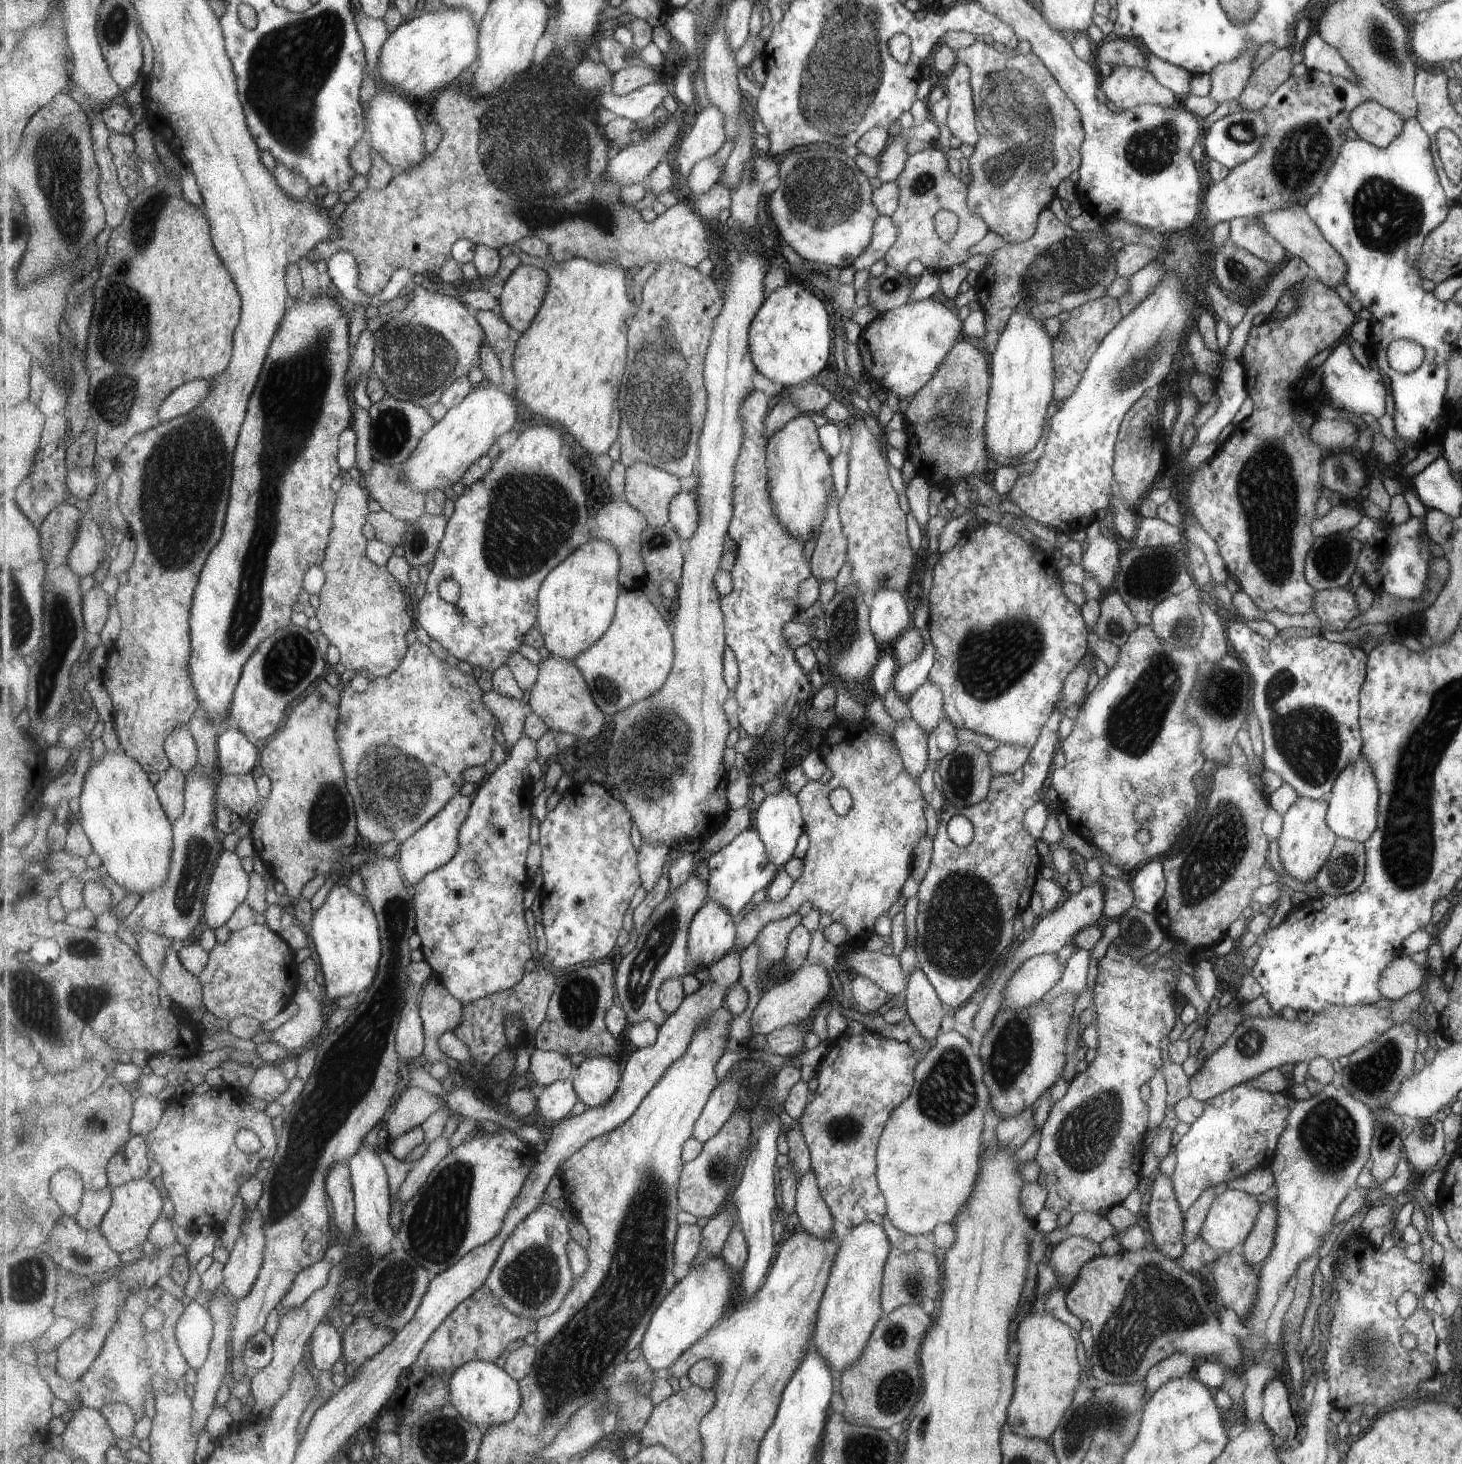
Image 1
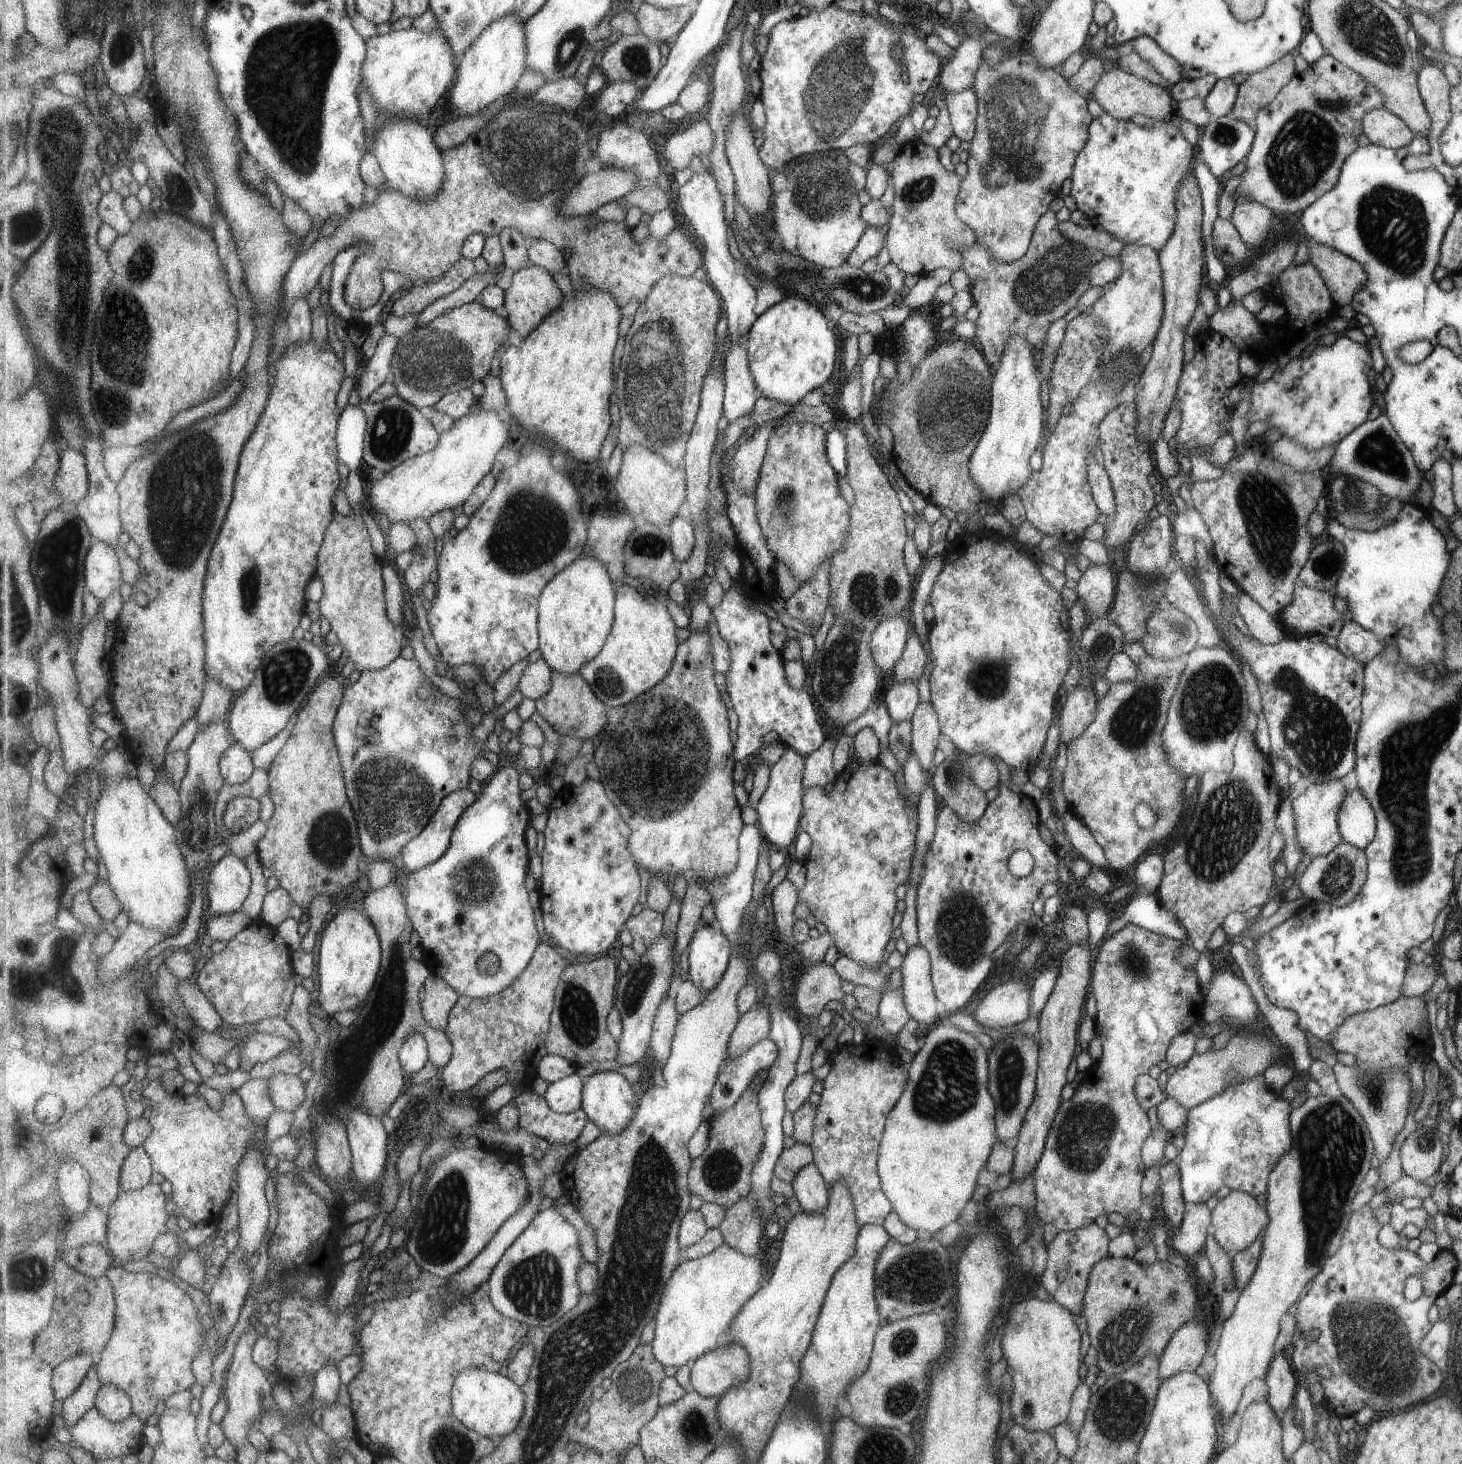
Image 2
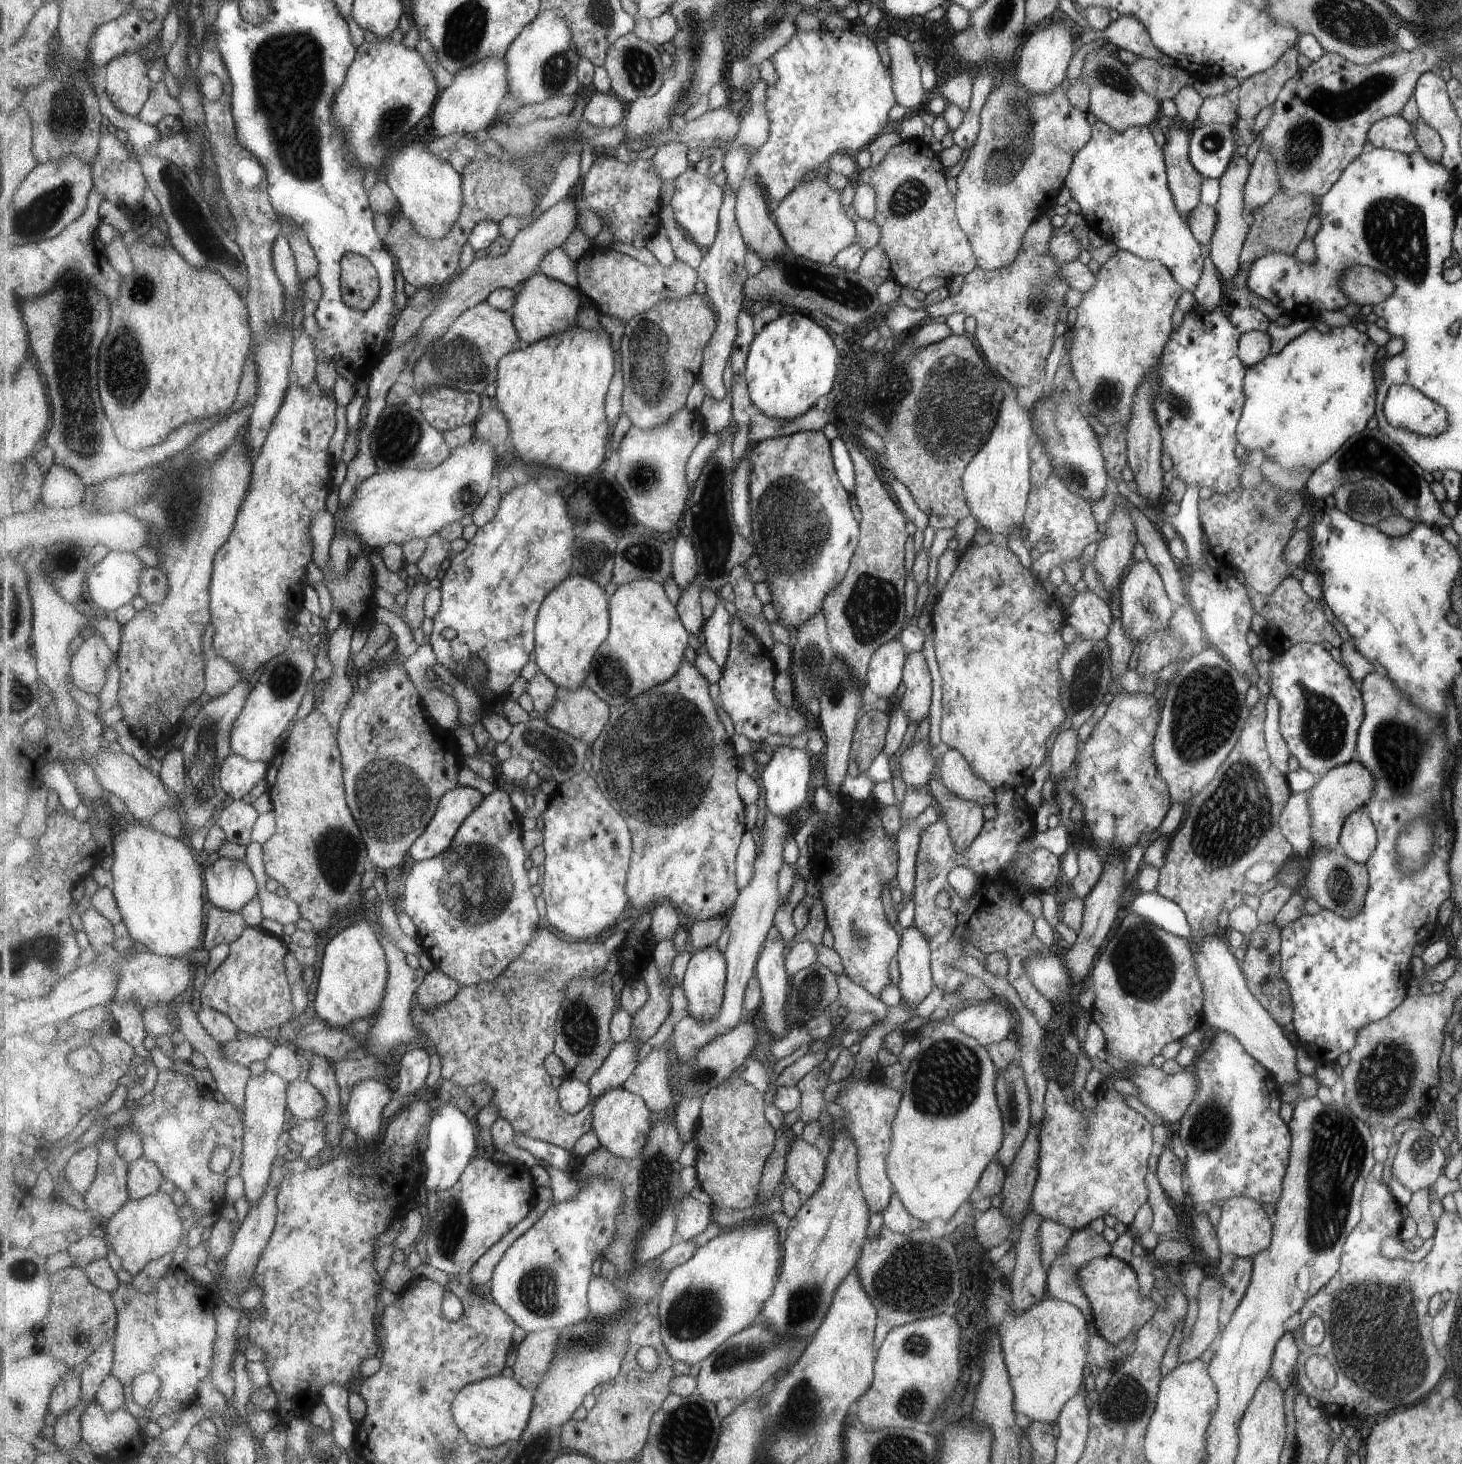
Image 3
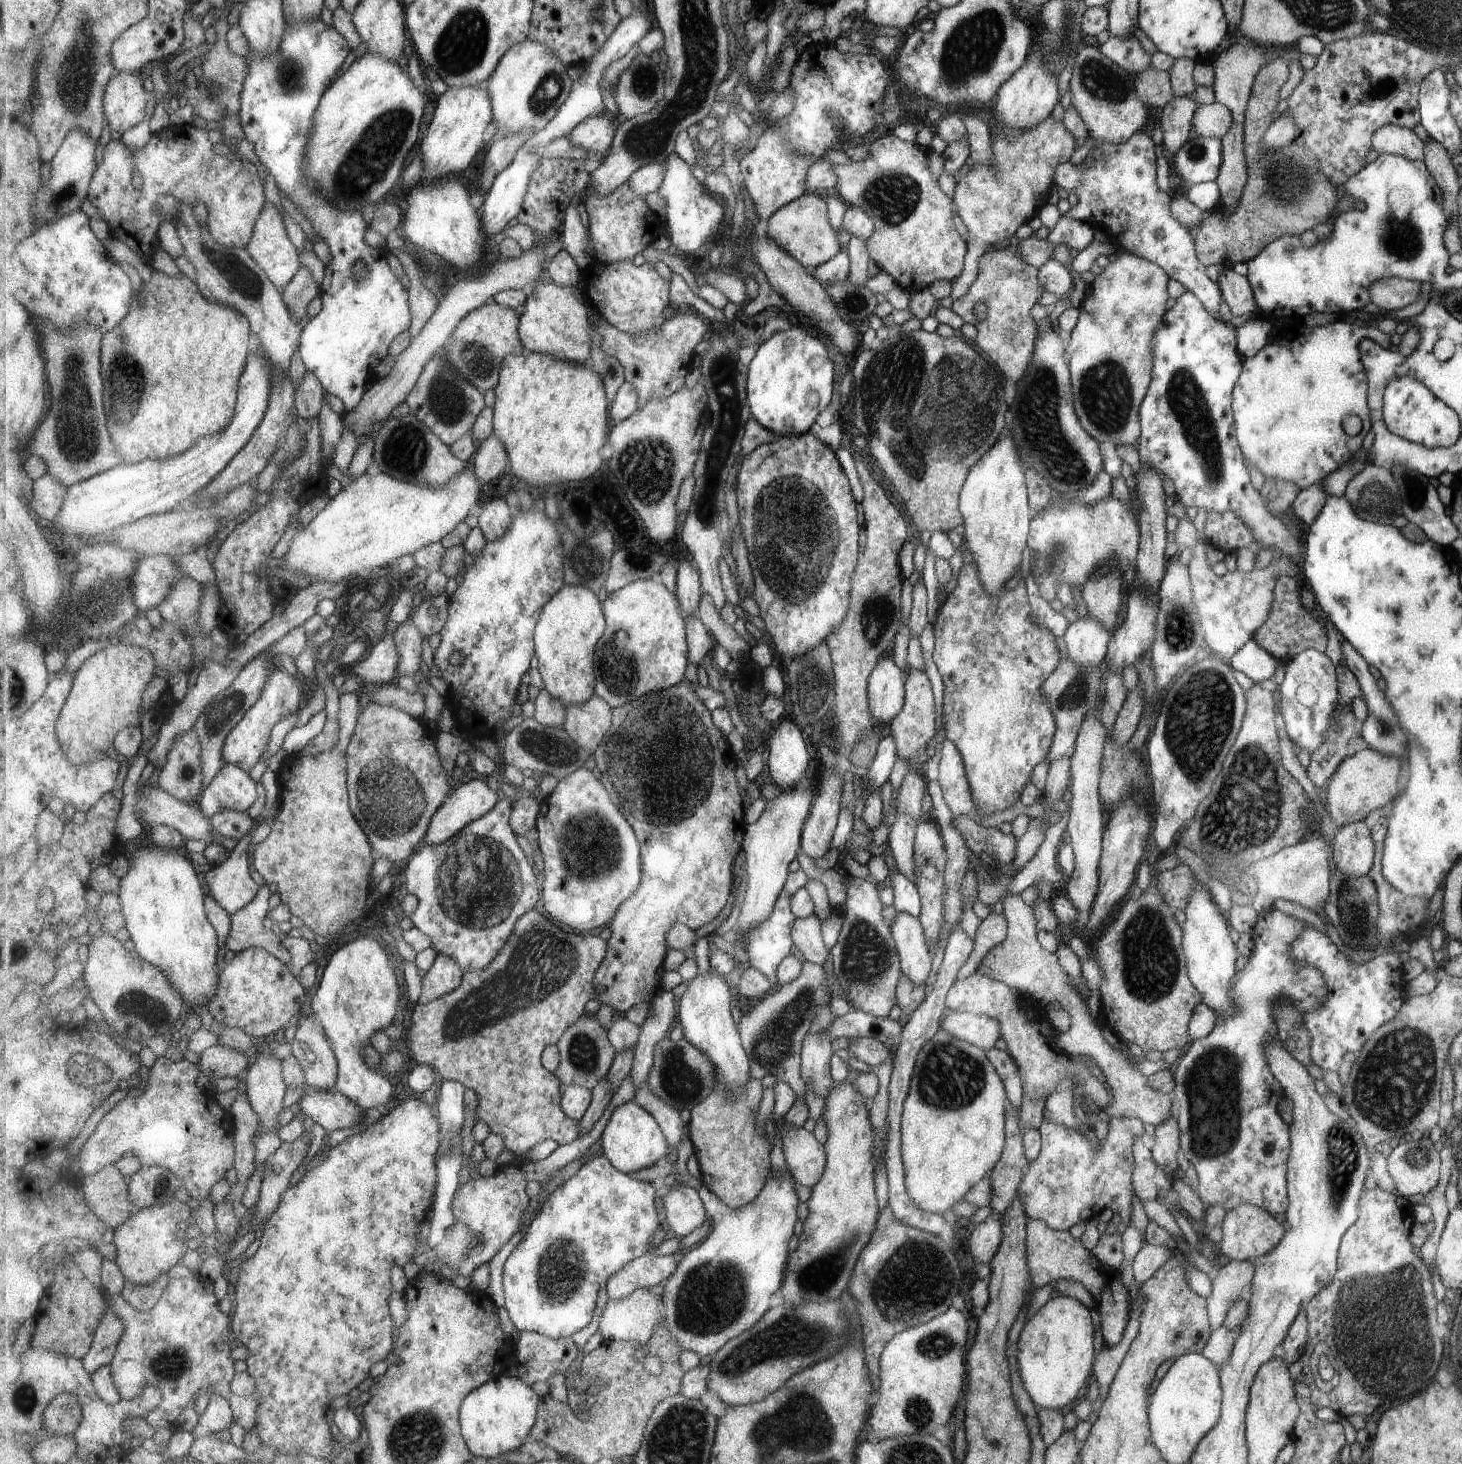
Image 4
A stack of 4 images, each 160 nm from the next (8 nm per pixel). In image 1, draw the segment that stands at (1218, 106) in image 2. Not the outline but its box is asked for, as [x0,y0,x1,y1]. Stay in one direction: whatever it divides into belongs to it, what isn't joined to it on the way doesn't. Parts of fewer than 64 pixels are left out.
[1207,42,1258,104]

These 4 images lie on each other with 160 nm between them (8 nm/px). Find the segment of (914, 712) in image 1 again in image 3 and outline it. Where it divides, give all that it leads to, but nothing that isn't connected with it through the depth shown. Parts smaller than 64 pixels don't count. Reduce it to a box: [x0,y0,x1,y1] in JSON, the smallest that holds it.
[899,736,933,788]

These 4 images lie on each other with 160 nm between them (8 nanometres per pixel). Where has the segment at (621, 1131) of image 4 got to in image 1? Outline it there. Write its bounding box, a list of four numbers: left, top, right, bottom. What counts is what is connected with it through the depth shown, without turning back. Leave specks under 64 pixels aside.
[572,1055,621,1107]

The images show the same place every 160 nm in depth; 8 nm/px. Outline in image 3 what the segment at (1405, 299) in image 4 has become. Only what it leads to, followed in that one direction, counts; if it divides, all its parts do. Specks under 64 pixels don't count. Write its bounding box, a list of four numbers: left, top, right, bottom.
[1339,266,1393,305]

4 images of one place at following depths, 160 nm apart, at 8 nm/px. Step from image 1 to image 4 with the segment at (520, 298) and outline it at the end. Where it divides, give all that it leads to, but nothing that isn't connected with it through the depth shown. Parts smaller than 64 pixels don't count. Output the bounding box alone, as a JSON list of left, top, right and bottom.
[520,283,593,364]

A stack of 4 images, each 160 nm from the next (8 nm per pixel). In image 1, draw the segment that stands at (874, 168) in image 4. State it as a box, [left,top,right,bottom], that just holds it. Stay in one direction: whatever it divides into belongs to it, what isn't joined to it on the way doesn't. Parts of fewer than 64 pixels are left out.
[882,146,988,272]

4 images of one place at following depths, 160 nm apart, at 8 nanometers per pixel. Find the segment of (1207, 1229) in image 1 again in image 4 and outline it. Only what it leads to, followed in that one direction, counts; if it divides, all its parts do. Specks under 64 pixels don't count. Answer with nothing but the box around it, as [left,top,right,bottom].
[1218,1204,1284,1261]

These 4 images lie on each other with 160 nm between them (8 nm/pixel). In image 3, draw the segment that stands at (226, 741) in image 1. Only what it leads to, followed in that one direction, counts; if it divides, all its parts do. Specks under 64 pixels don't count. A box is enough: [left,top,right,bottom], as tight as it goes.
[221,753,269,800]

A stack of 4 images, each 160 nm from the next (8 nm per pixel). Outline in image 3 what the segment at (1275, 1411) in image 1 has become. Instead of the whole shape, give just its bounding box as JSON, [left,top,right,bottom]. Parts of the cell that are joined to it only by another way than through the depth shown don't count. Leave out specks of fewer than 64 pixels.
[1269,1329,1298,1389]

